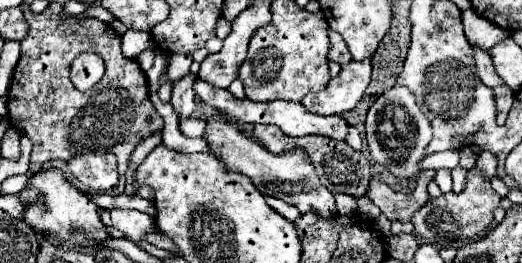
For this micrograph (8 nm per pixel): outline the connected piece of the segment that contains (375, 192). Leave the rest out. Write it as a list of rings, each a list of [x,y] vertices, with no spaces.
[[[434,169],[422,171],[418,175],[418,187],[412,193],[398,193],[394,189],[390,189],[384,181],[380,179],[370,179],[366,197],[380,207],[380,211],[390,219],[390,221],[408,221],[422,205],[426,205],[428,201],[428,191],[426,185],[430,179],[436,177]]]

